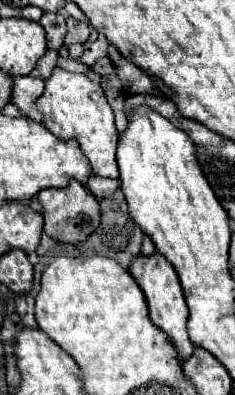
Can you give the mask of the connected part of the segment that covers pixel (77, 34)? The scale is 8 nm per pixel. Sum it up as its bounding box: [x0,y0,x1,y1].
[65,17,89,47]

